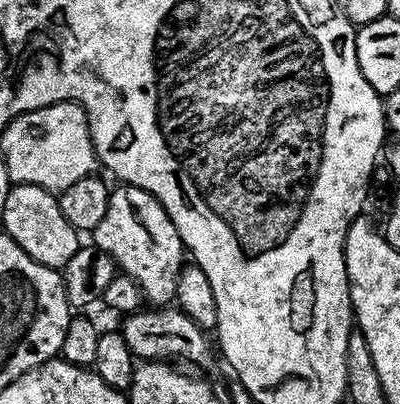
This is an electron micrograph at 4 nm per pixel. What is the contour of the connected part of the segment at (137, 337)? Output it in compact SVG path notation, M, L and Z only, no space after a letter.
M157 306L148 312L142 310L124 317L119 331L127 342L127 346L133 351L138 361L148 362L160 360L162 362L178 362L186 360L189 364L198 364L205 368L213 360L213 352L209 349L209 340L206 333L193 321L186 312L182 312L177 306Z

